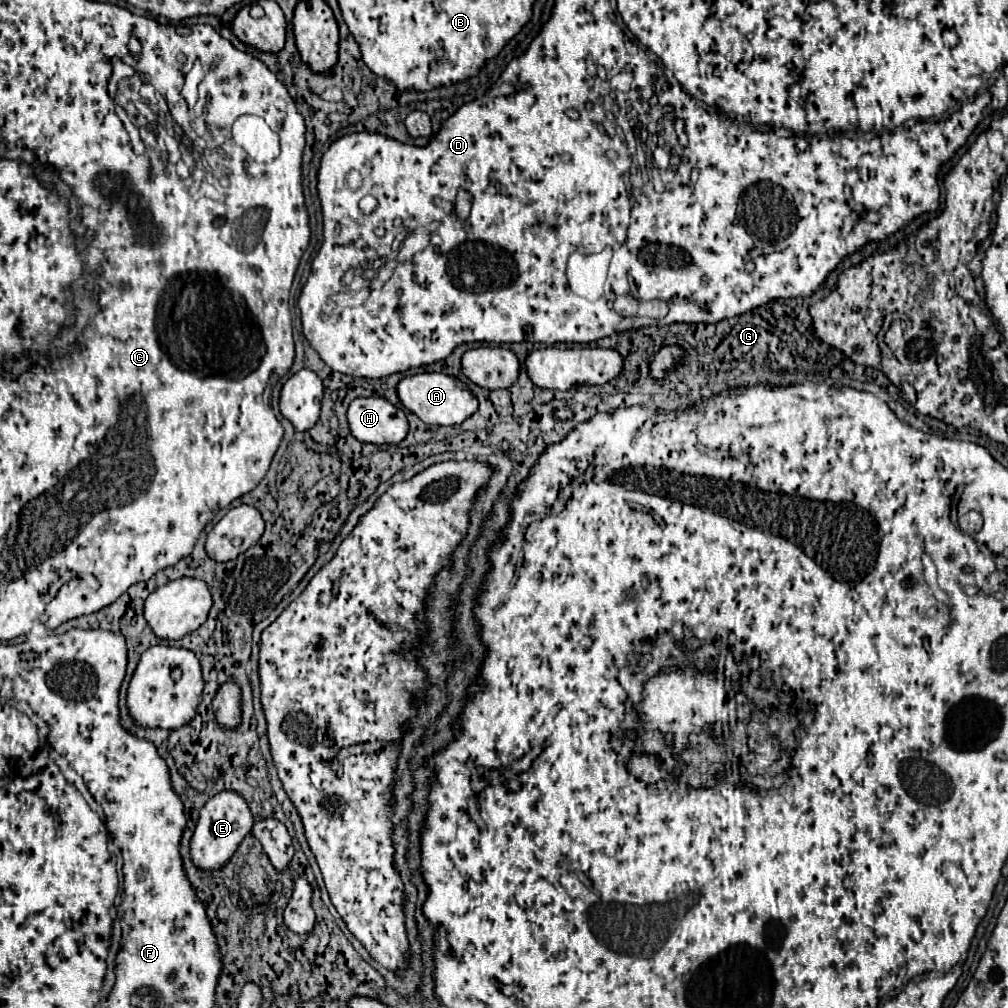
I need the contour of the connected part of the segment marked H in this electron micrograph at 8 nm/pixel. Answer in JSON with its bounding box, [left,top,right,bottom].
[347,396,409,444]

